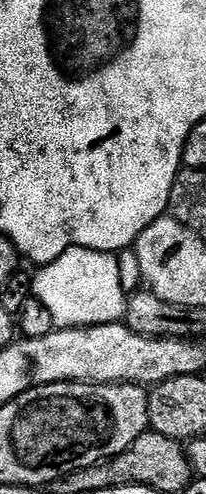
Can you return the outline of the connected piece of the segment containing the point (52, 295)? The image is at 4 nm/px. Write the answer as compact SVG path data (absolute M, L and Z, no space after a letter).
M74 246L41 267L37 273L33 297L39 298L44 308L52 312L55 327L103 326L125 319L128 291L122 286L120 264L113 253Z

